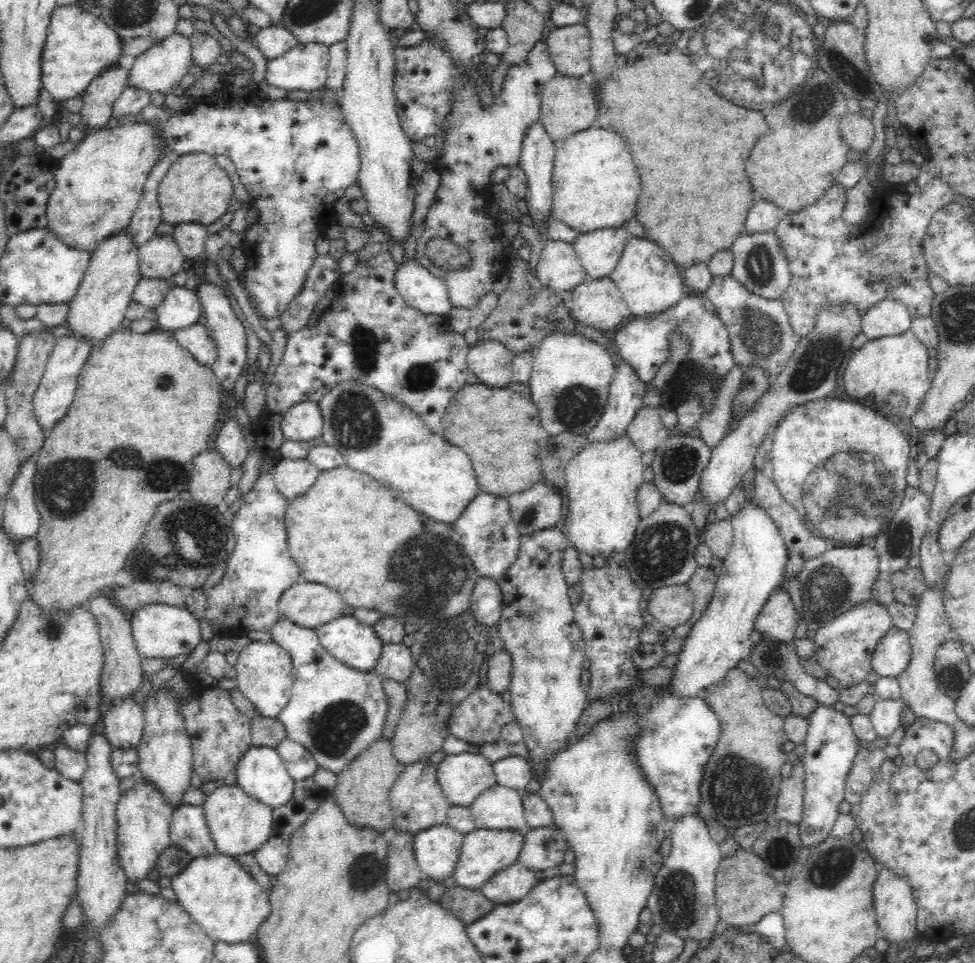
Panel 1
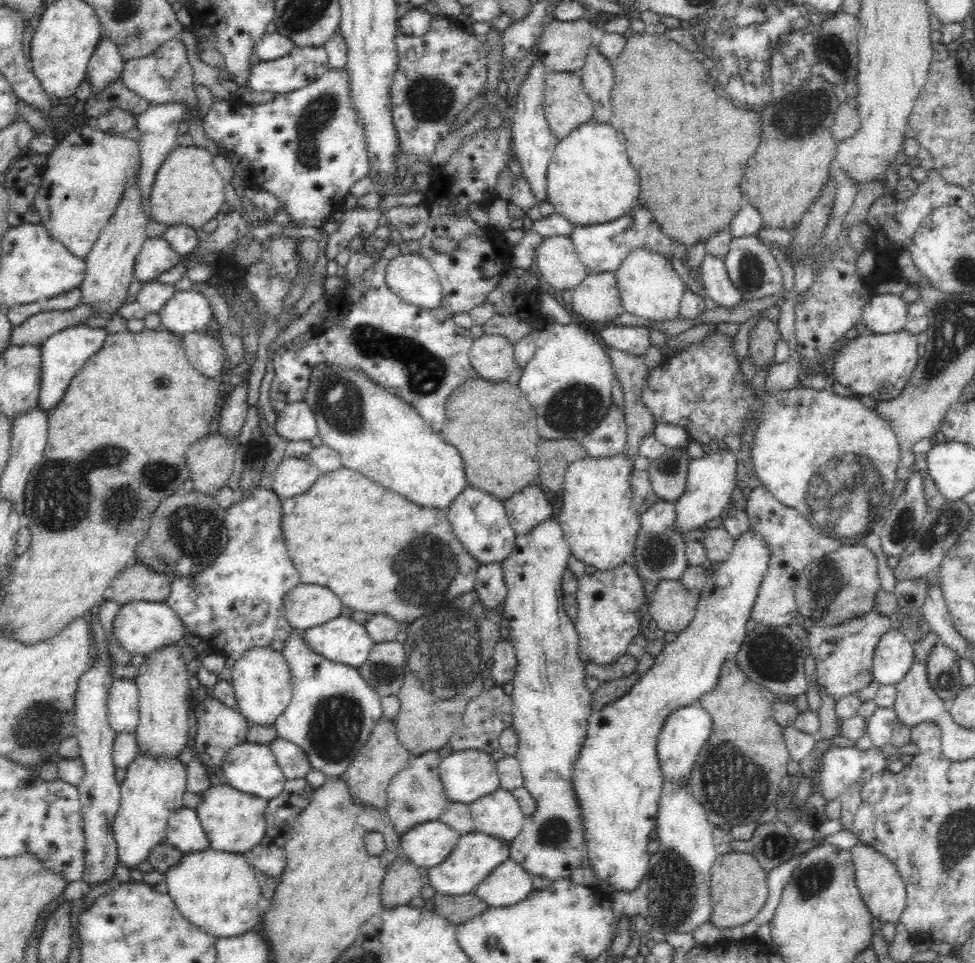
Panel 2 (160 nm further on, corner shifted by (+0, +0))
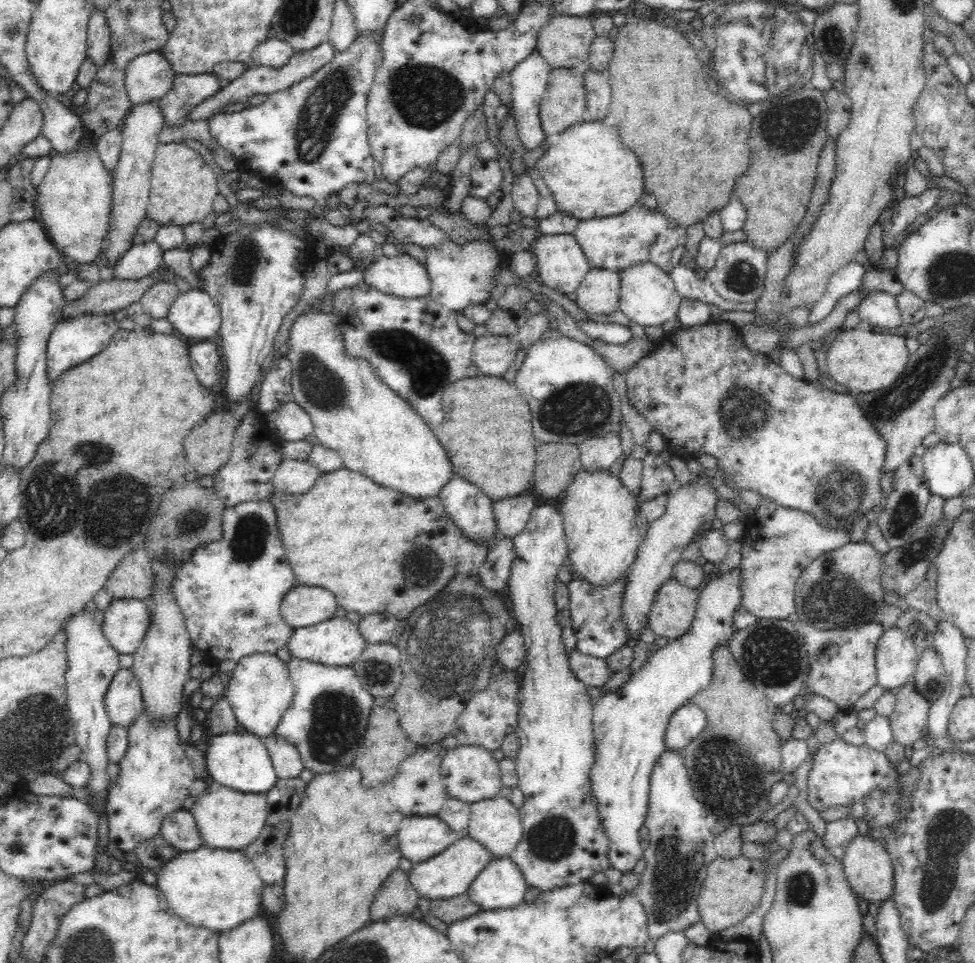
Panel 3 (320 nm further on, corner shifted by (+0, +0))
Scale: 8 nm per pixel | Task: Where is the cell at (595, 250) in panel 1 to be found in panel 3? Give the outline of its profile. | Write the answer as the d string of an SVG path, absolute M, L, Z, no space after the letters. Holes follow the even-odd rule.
M646 192L628 212L580 221L573 235L593 268L619 272L638 263L650 262L669 273L679 265L685 252L686 229L658 210L656 198Z

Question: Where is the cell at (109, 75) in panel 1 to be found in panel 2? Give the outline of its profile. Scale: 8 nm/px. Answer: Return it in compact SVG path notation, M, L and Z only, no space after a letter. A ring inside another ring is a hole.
M102 34L87 64L86 76L92 90L102 90L104 86L110 85L112 80L121 76L124 62L117 44Z

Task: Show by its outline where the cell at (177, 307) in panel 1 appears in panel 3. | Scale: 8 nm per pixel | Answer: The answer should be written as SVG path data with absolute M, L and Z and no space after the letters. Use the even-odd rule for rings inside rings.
M202 289L179 293L167 315L176 334L187 341L217 340L222 324L221 308Z

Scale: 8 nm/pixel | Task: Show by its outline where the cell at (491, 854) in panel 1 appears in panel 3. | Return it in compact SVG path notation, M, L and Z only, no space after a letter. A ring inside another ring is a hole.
M466 836L459 838L442 850L440 854L424 862L412 863L411 869L406 873L410 885L418 891L418 895L424 898L452 898L466 894L472 880L478 876L478 872L492 860L490 851L478 843L478 841Z

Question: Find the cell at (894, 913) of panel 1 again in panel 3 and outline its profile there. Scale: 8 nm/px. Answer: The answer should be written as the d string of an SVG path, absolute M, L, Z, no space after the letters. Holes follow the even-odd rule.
M856 834L850 842L843 846L843 849L842 871L844 871L844 877L850 888L857 895L867 900L870 905L877 906L884 898L893 894L893 864L883 842L868 835Z

